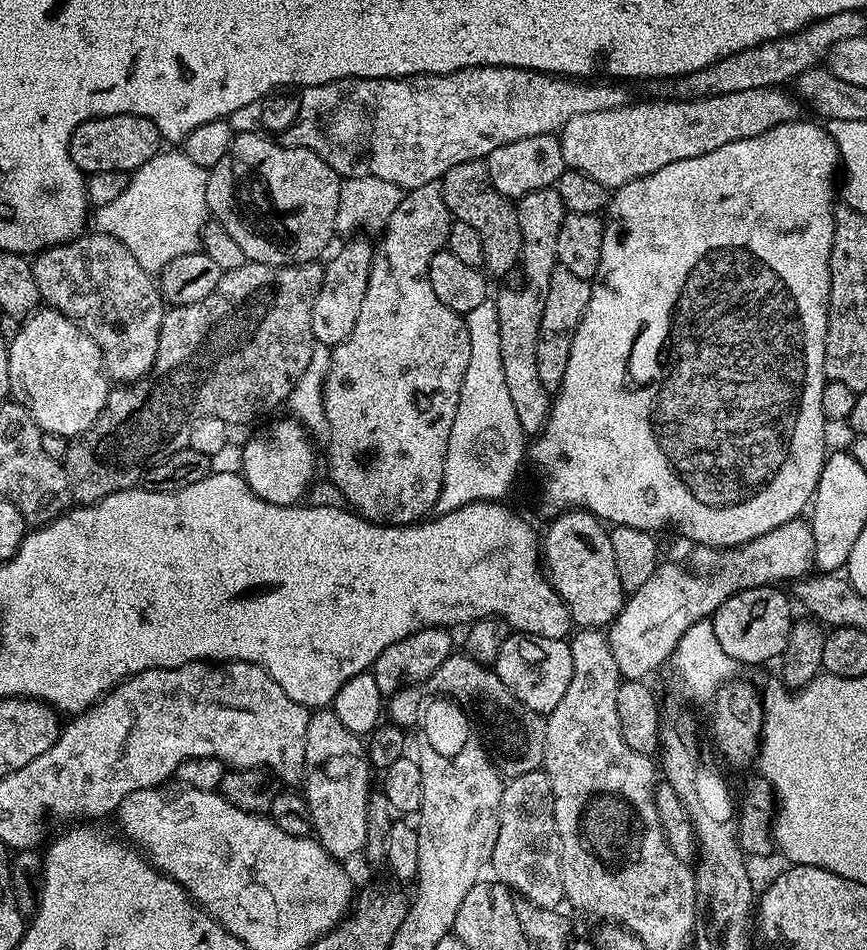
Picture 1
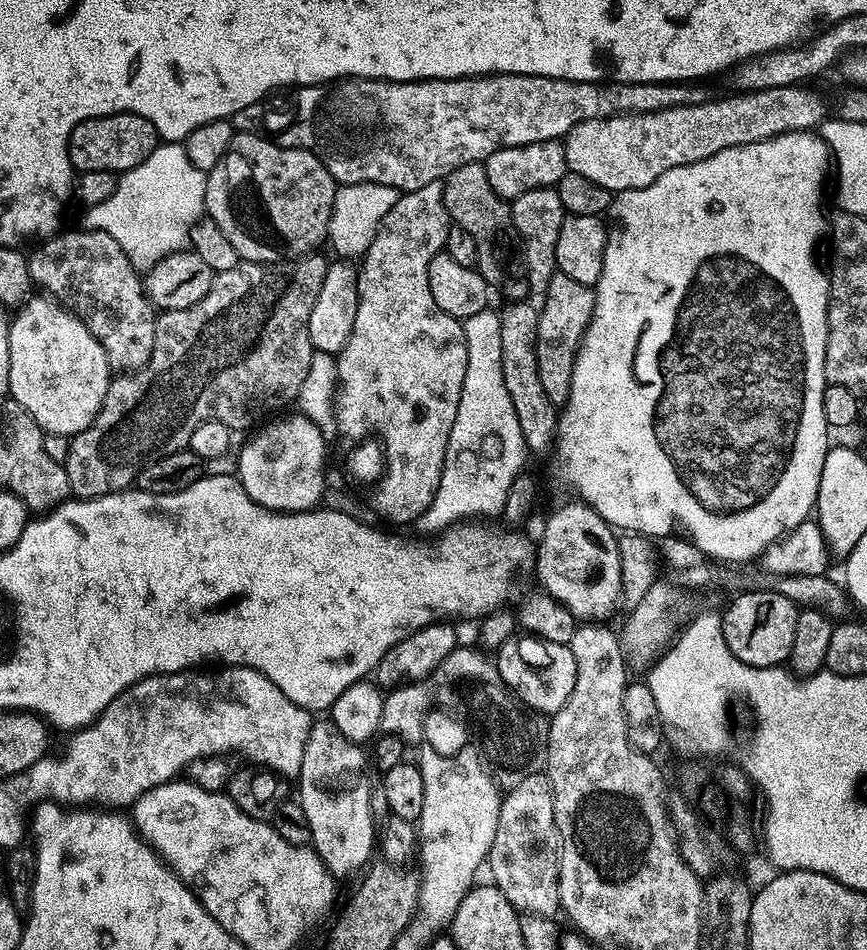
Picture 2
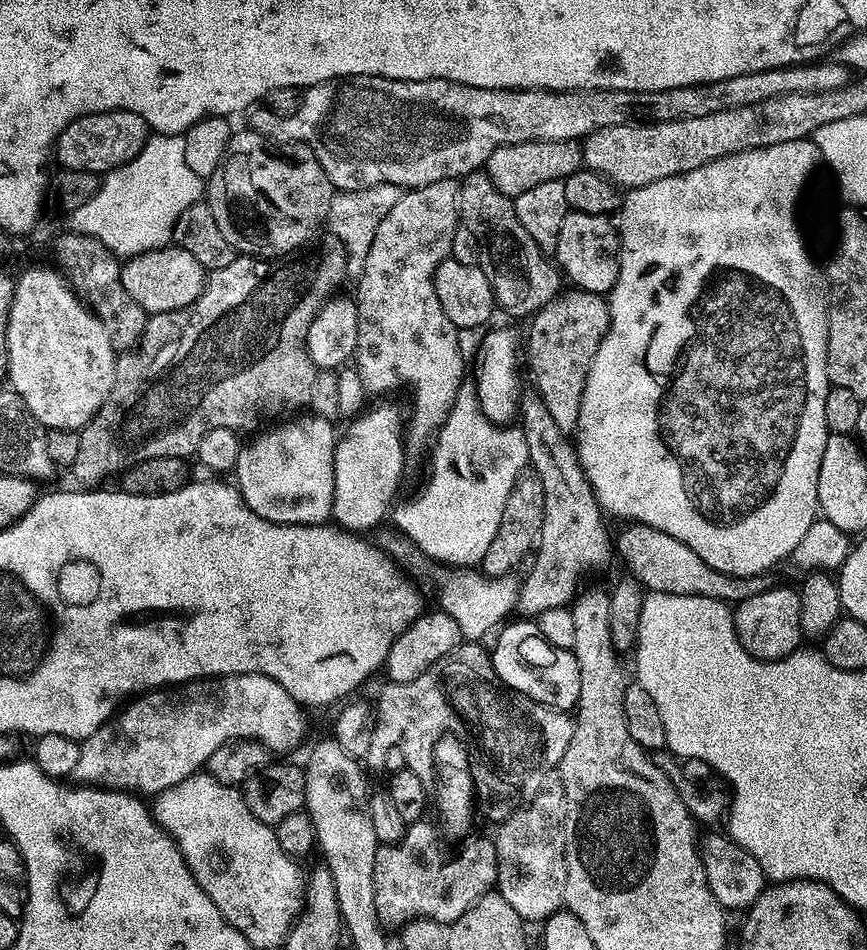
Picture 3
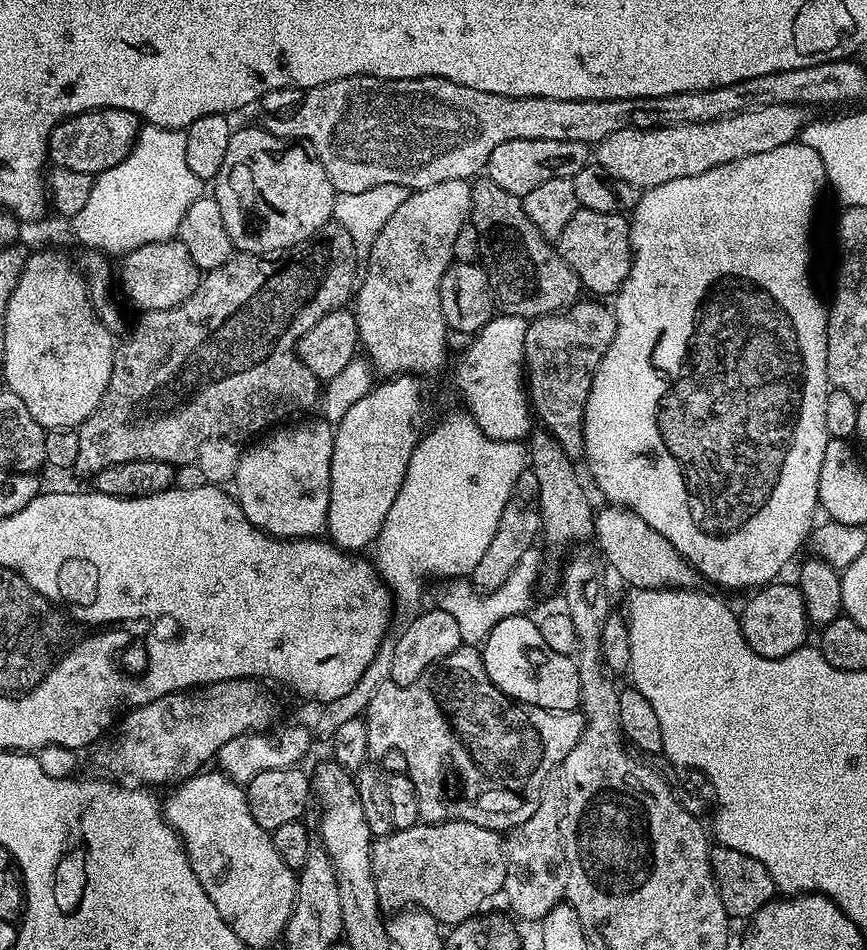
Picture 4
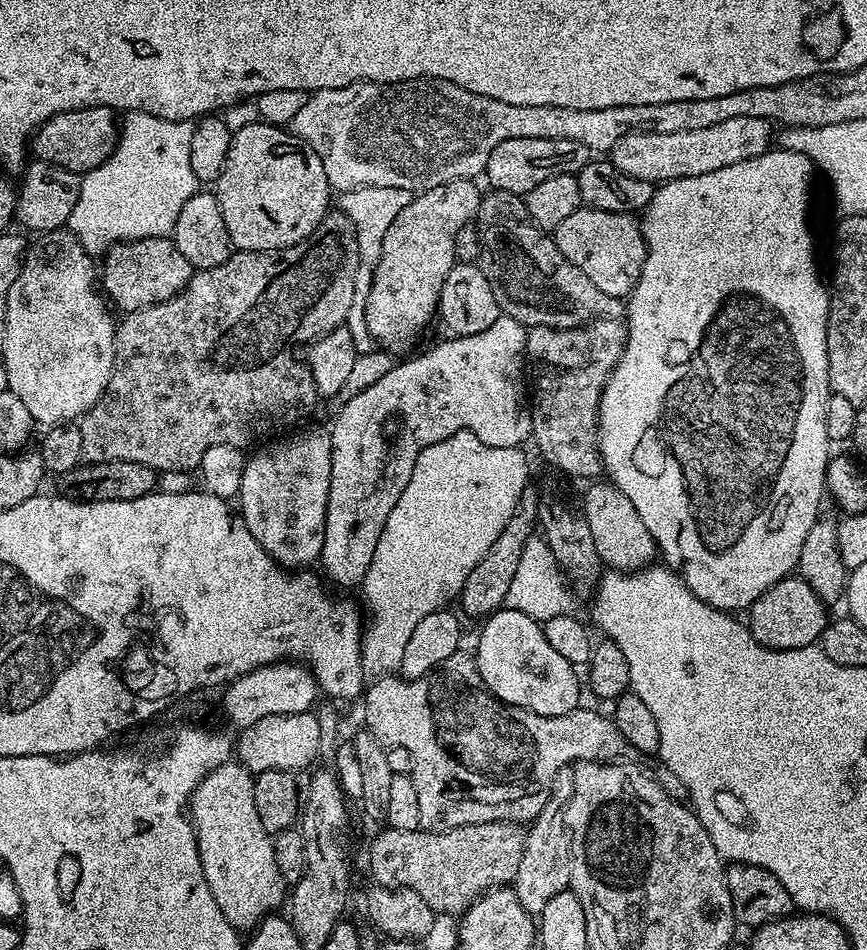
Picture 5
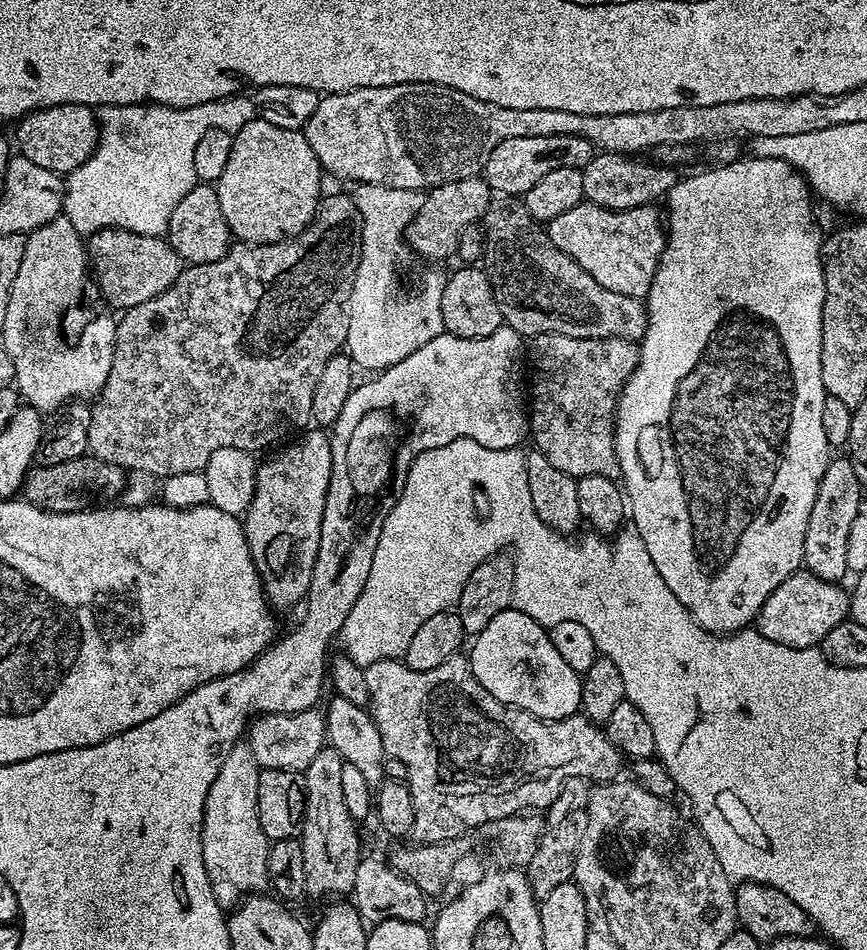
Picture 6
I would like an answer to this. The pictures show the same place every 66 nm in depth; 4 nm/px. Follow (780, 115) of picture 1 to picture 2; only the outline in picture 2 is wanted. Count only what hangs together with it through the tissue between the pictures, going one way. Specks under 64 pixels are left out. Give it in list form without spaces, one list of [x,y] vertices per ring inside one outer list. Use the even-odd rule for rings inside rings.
[[[782,86],[767,88],[756,92],[741,91],[741,96],[726,96],[722,100],[709,99],[698,106],[680,106],[662,112],[650,114],[634,114],[633,116],[611,116],[587,120],[568,131],[562,143],[566,150],[569,172],[582,174],[582,178],[590,178],[590,182],[598,182],[606,190],[619,194],[631,188],[650,186],[666,170],[674,170],[674,166],[686,166],[690,162],[702,162],[718,150],[726,150],[730,146],[746,146],[750,142],[762,142],[766,138],[781,136],[787,132],[806,132],[819,129],[829,119],[828,104],[824,96],[812,86]]]

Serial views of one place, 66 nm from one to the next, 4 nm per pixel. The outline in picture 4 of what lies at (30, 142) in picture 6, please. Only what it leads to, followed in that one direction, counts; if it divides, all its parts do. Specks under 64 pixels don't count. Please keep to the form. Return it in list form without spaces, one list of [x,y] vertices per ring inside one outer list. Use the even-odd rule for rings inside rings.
[[[99,108],[68,116],[61,124],[54,126],[48,139],[48,160],[57,168],[78,170],[99,174],[118,166],[130,155],[136,140],[140,137],[142,121],[130,110],[121,108]]]

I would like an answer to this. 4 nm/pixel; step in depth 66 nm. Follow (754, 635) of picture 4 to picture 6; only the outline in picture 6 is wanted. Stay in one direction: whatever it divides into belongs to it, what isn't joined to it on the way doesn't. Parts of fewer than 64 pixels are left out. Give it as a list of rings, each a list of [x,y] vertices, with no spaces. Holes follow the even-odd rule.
[[[797,570],[786,578],[766,598],[759,614],[754,621],[756,631],[760,632],[770,642],[778,642],[787,648],[815,648],[850,616],[850,596],[840,589],[839,583],[823,580],[807,570]]]

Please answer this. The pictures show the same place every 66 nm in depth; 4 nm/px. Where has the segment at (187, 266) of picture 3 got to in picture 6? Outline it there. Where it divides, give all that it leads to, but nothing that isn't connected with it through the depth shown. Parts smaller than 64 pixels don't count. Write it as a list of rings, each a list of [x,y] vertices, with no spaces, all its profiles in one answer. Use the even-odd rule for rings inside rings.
[[[100,228],[87,237],[86,251],[104,303],[113,310],[127,310],[158,298],[182,275],[180,255],[160,236],[143,236],[125,228]]]

